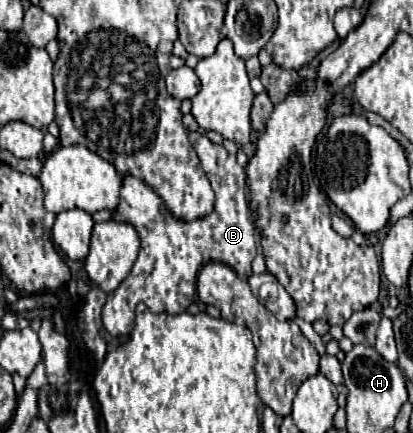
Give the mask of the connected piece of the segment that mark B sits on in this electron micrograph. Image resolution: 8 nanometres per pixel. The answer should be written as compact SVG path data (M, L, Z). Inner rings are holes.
M190 132L190 142L200 158L200 166L206 174L206 178L210 180L210 186L216 194L216 202L214 202L214 210L202 218L196 220L182 220L176 218L174 214L170 214L166 210L166 204L162 202L162 198L158 198L158 194L154 194L154 190L150 190L150 186L146 186L146 182L142 182L140 178L134 176L126 176L122 182L122 190L120 190L120 204L116 208L114 220L120 222L130 222L140 238L140 252L138 258L132 266L130 276L116 288L114 294L108 296L104 308L102 308L102 318L104 318L104 328L112 334L112 336L126 336L130 334L130 330L134 328L134 308L138 302L144 302L152 312L166 312L166 314L180 314L186 312L186 308L192 304L194 294L196 294L196 276L198 270L206 264L206 262L222 262L226 266L230 266L234 272L238 272L240 278L248 278L252 276L252 260L256 258L256 234L254 234L254 224L250 220L250 210L248 210L248 200L246 200L246 178L244 178L244 168L236 162L234 156L230 156L226 152L224 146L210 142L204 134L200 132Z

